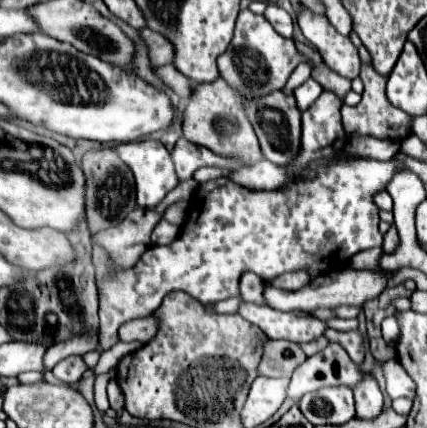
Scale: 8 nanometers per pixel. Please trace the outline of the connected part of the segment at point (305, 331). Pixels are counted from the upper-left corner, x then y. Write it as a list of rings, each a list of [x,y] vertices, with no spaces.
[[[241,301],[239,311],[243,319],[257,325],[269,339],[287,339],[293,343],[309,343],[321,337],[329,327],[321,319],[335,319],[337,315],[329,307],[321,307],[315,311],[315,317],[299,317],[295,313],[275,311],[267,305],[257,305],[249,301]]]

